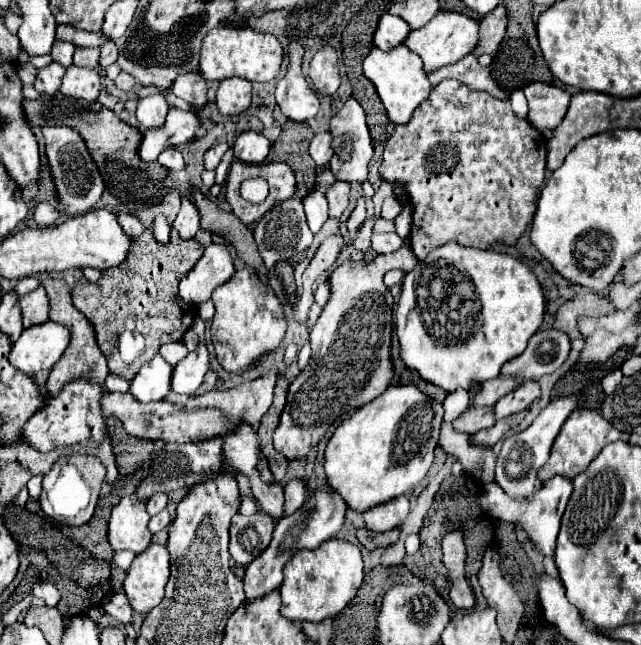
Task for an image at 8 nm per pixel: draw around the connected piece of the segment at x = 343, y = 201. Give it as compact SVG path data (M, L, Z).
M335 182L325 192L325 196L329 200L329 218L339 218L349 204L349 184L347 182Z

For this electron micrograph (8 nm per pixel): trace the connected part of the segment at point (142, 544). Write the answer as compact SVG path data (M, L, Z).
M125 496L113 506L109 518L109 544L113 550L131 550L141 554L151 544L151 532L147 528L149 516L145 502L137 496Z

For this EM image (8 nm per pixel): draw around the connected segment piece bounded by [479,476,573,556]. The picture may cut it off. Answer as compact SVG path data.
M553 476L547 482L543 482L541 490L537 490L527 502L523 502L521 498L511 498L499 484L487 484L479 498L479 504L485 512L489 512L495 518L501 518L505 522L521 522L523 528L529 532L531 540L535 542L537 550L541 550L545 556L553 556L555 540L559 534L559 522L571 496L571 490L573 486L567 476Z

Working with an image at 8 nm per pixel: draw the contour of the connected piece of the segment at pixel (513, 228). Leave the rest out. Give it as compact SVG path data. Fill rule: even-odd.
M443 80L439 86L435 86L425 102L413 112L411 120L407 124L401 124L393 130L391 138L385 144L383 152L383 164L379 166L379 174L387 182L401 182L405 184L409 192L409 202L413 206L413 228L411 228L411 250L419 260L423 260L431 250L447 244L447 242L457 242L461 246L475 246L475 248L489 248L493 242L503 242L503 244L515 244L517 238L523 234L527 224L531 222L535 214L535 204L537 204L537 192L543 186L545 180L545 156L547 156L547 142L543 134L529 124L529 120L521 120L515 116L511 110L509 100L495 100L493 96L487 96L487 92L475 92L457 80Z

